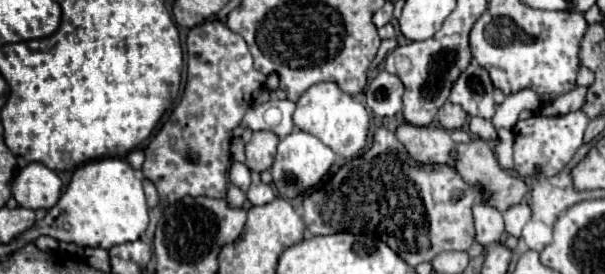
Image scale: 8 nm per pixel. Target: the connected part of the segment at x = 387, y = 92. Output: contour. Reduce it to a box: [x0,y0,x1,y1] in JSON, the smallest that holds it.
[365,70,403,116]

